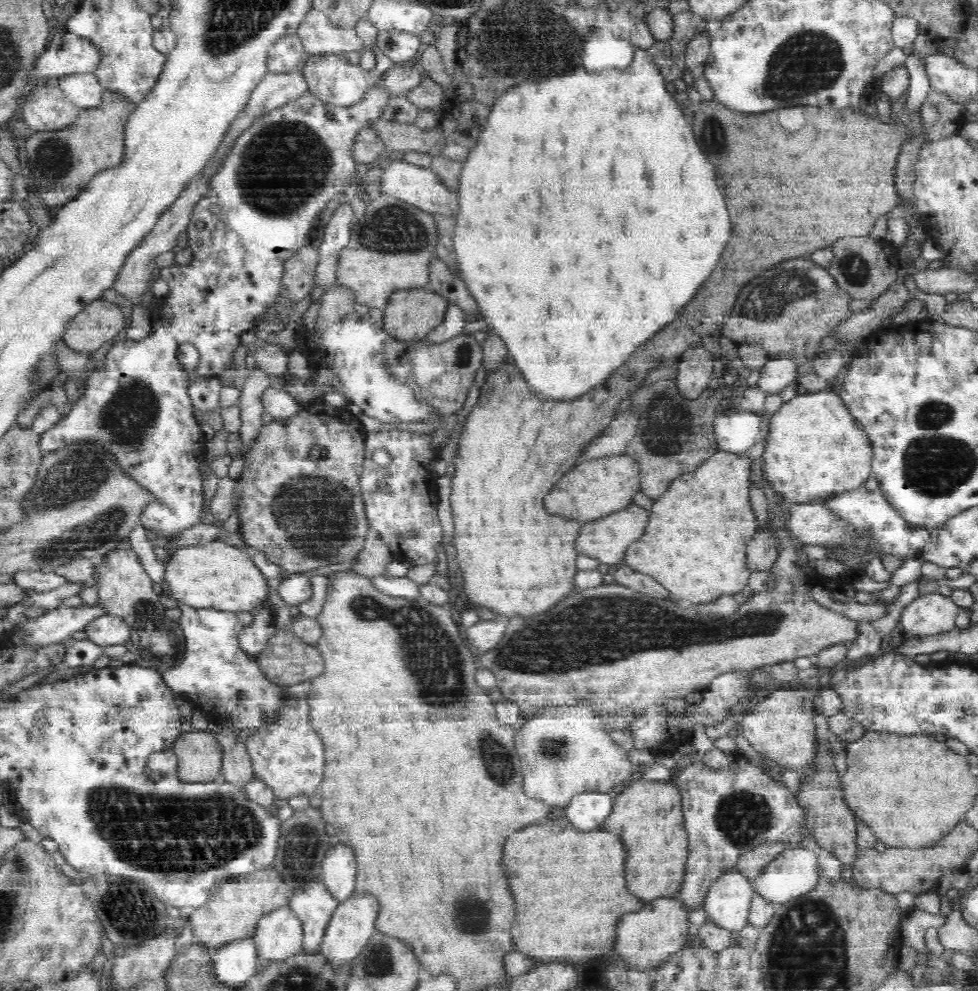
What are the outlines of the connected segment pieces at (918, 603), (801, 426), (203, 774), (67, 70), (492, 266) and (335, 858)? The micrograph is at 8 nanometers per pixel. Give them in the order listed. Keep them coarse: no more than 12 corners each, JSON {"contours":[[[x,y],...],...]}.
{"contours":[[[938,592],[900,612],[899,630],[921,637],[954,628],[960,607]],[[830,388],[782,403],[761,456],[792,506],[862,487],[866,433]],[[182,732],[171,748],[175,777],[221,777],[223,750],[215,733]],[[57,28],[33,77],[95,73],[106,52]],[[644,50],[494,104],[462,282],[542,398],[673,323],[730,214]],[[344,846],[321,862],[319,881],[339,903],[355,894],[357,866]]]}

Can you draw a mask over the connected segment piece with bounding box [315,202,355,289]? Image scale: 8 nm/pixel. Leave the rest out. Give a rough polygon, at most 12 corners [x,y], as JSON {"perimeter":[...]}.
{"perimeter":[[350,202],[339,204],[324,227],[315,285],[336,279],[338,256],[351,241]]}

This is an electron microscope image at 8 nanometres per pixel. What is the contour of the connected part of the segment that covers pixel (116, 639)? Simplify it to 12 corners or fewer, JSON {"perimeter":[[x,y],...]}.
{"perimeter":[[106,612],[84,626],[87,638],[104,648],[124,644],[130,626]]}

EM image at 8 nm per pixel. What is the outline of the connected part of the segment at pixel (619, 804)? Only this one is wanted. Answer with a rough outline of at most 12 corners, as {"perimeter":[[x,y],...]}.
{"perimeter":[[641,778],[606,830],[626,848],[628,890],[679,896],[688,856],[681,792]]}

